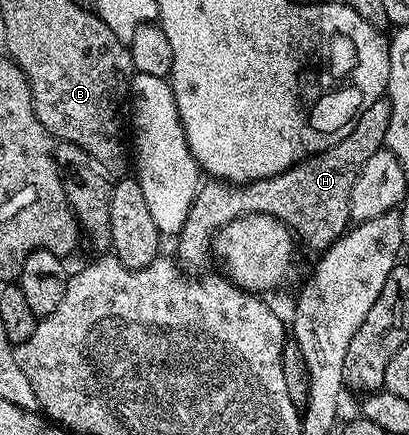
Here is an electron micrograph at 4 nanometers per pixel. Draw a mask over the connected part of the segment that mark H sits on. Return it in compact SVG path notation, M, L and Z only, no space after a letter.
M378 101L357 116L353 126L338 143L319 155L309 156L302 163L297 163L275 177L244 185L220 181L202 182L187 213L187 221L175 239L176 262L185 269L203 266L211 259L211 248L217 231L249 215L273 216L287 225L289 231L298 240L301 238L314 253L325 251L347 230L350 222L351 185L355 185L355 177L359 169L363 169L367 157L382 150L388 120L388 102Z

